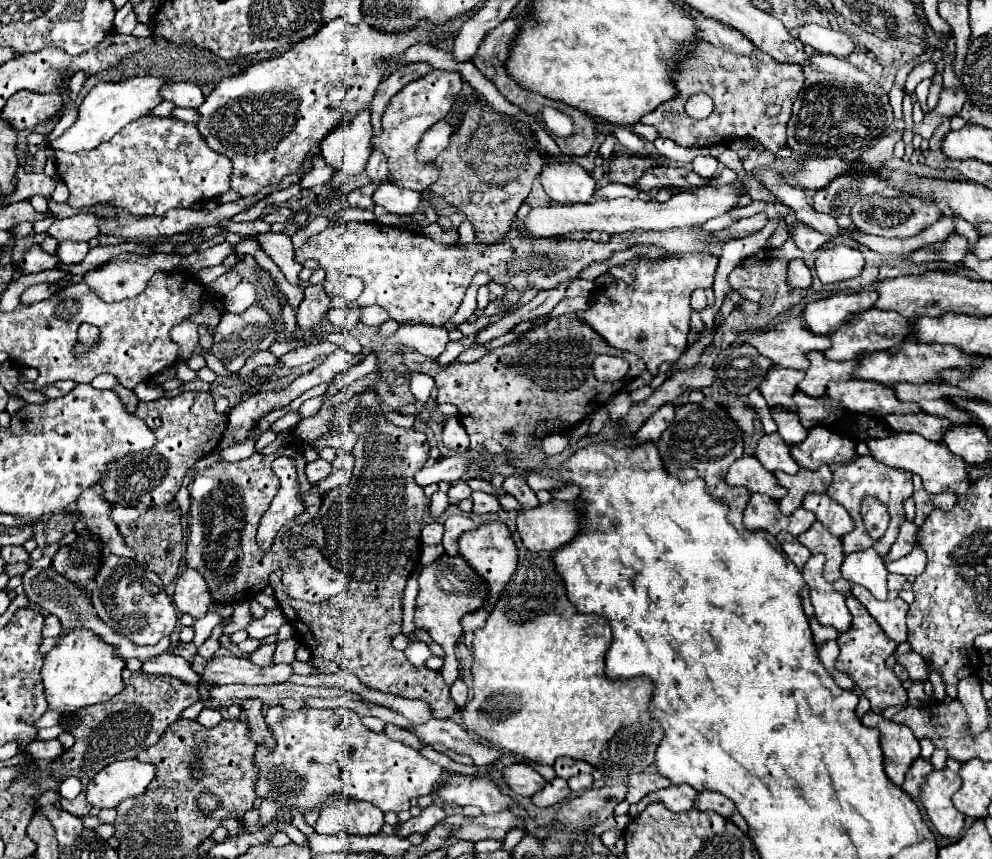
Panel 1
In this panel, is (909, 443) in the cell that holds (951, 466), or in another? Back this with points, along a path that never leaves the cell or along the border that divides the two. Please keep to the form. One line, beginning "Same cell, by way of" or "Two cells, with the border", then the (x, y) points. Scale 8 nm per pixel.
Same cell, by way of (931, 457)

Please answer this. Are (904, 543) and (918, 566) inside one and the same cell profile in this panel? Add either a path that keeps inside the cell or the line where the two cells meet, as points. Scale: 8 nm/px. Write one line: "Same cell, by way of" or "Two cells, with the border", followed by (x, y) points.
Two cells, with the border (885, 562), (893, 562), (907, 556), (916, 546)

